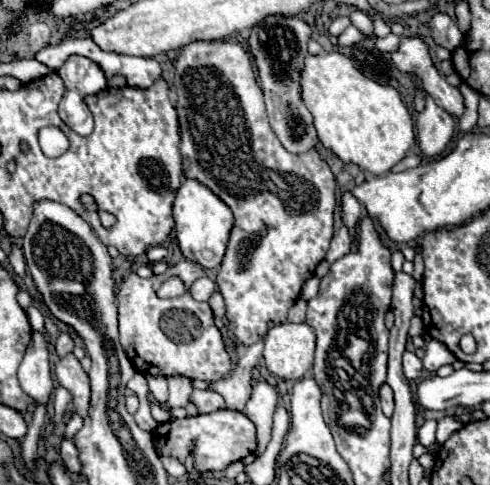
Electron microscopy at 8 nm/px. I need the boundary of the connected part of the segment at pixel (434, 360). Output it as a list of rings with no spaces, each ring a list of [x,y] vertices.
[[[431,339],[431,341],[427,343],[427,349],[425,349],[423,367],[425,367],[425,371],[435,373],[443,363],[451,363],[453,359],[455,359],[453,353],[451,353],[445,345],[441,345],[441,341]]]

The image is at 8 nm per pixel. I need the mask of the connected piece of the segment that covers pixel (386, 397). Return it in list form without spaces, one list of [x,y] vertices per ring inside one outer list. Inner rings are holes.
[[[383,385],[379,397],[381,397],[381,405],[383,405],[385,417],[391,417],[391,413],[393,413],[393,391],[391,391],[391,387]]]

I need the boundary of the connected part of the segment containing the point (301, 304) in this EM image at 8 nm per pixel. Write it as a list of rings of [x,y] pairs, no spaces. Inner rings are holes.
[[[299,299],[291,309],[289,309],[289,321],[291,323],[303,323],[305,321],[305,311],[307,311],[307,303],[303,299]]]

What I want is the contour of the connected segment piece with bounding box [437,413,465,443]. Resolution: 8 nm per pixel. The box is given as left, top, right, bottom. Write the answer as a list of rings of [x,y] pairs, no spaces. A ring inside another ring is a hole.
[[[447,413],[447,415],[439,421],[439,427],[437,427],[437,441],[439,441],[439,443],[445,443],[445,441],[447,441],[455,431],[459,431],[463,425],[465,425],[463,421],[459,421],[455,415]]]

